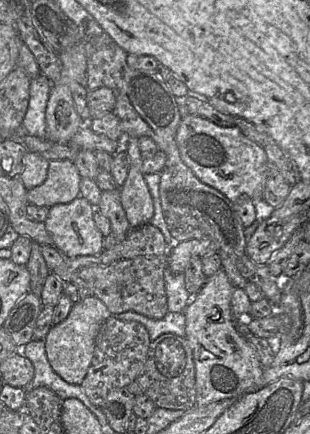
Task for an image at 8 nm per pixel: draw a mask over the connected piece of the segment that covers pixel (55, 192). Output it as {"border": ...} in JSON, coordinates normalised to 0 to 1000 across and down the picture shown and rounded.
{"border":[[[158,369],[152,410],[132,426],[87,440],[90,465],[158,479],[223,468],[258,449],[258,417],[239,371]]]}

